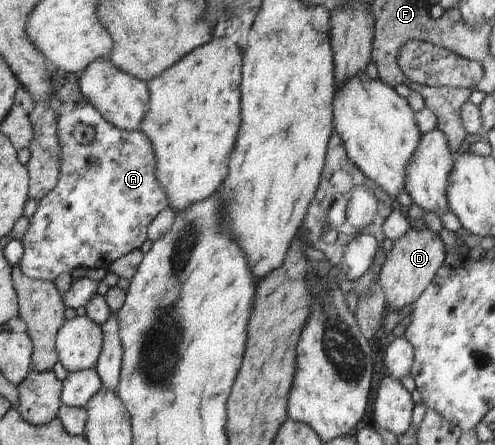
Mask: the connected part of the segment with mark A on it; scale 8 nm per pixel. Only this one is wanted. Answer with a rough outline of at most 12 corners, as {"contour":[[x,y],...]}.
{"contour":[[65,103],[26,277],[107,271],[169,207],[143,131]]}

